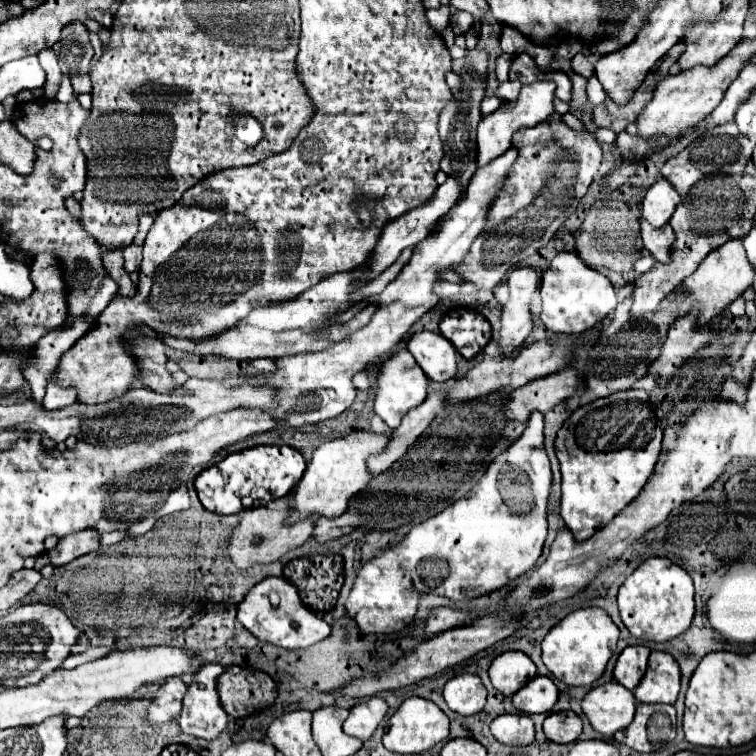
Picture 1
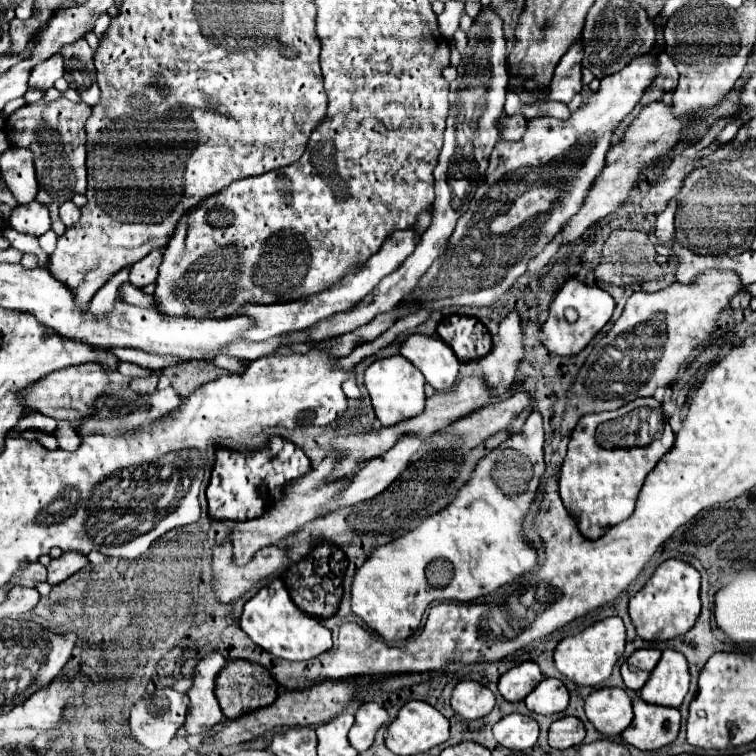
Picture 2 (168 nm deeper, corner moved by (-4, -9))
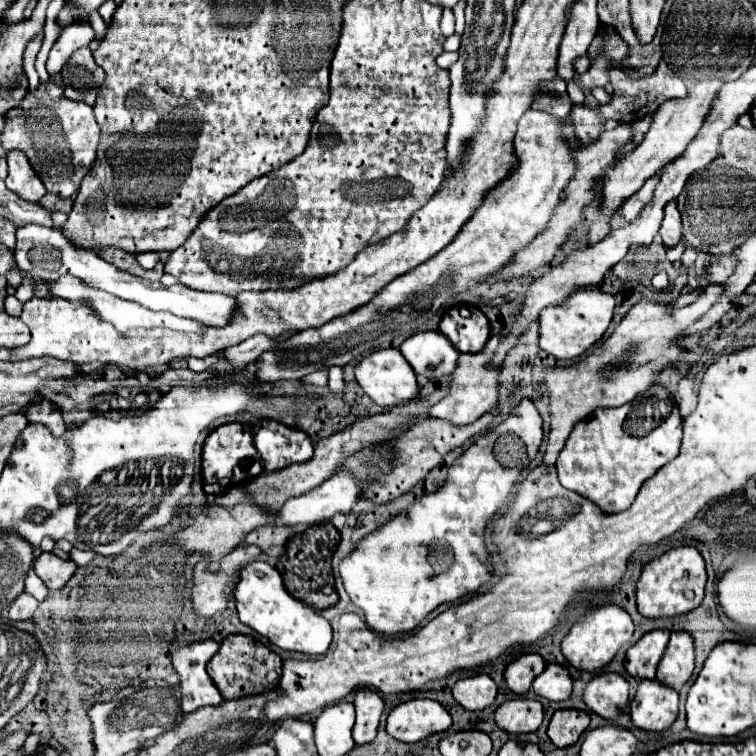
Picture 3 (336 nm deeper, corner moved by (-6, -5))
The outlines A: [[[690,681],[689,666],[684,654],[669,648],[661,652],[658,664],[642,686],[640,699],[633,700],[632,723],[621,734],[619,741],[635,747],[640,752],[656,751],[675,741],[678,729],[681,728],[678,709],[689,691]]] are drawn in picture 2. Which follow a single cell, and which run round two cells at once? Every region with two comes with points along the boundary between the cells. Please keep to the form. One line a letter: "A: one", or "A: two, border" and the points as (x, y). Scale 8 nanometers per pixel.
A: two, border (640, 698), (651, 704), (660, 704), (677, 709)

